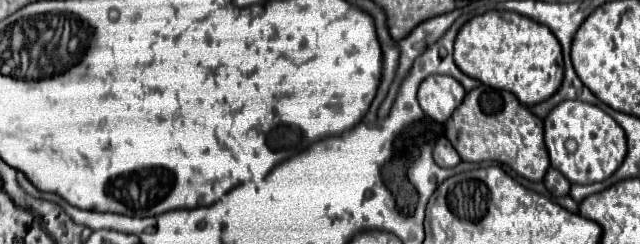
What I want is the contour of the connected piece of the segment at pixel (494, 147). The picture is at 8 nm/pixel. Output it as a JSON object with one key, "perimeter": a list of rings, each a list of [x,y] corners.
{"perimeter":[[[484,84],[470,90],[464,96],[460,108],[456,108],[450,120],[446,120],[444,136],[450,140],[464,162],[494,160],[510,166],[518,176],[532,182],[540,182],[550,168],[542,120],[506,90],[496,90]]]}

